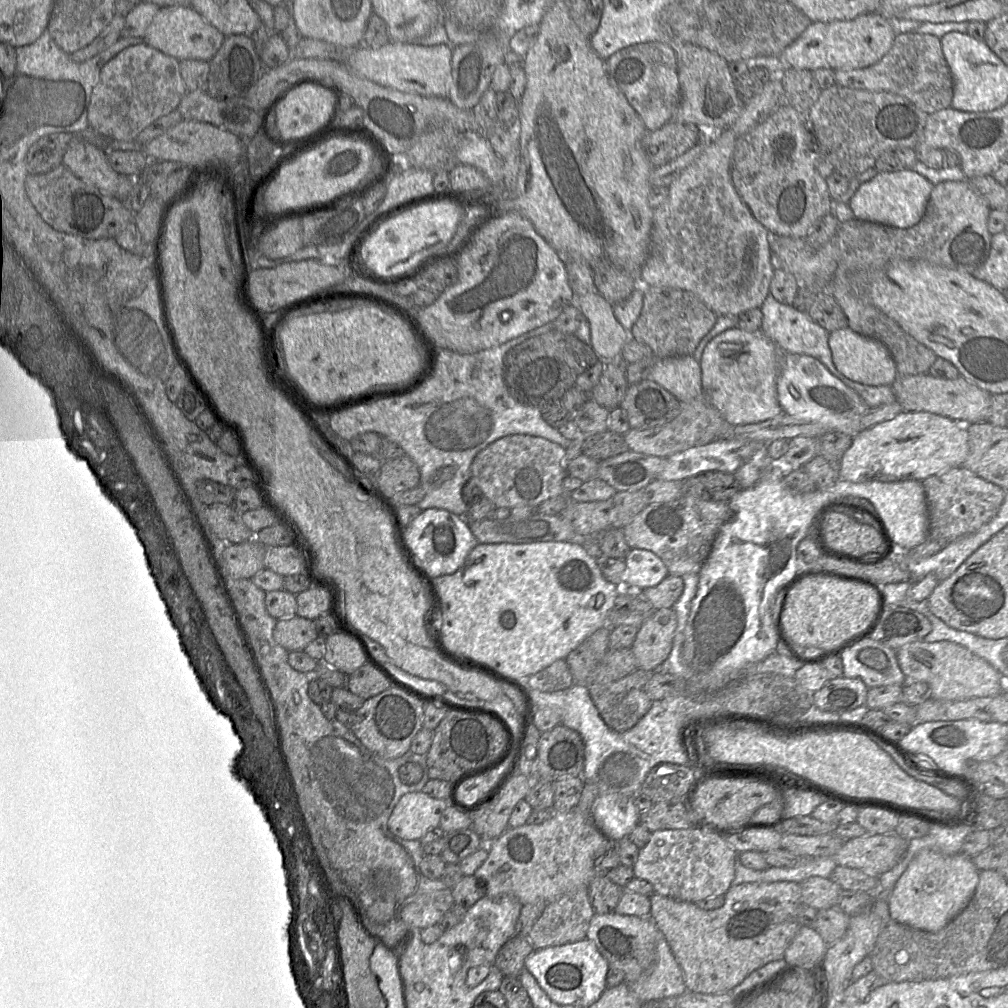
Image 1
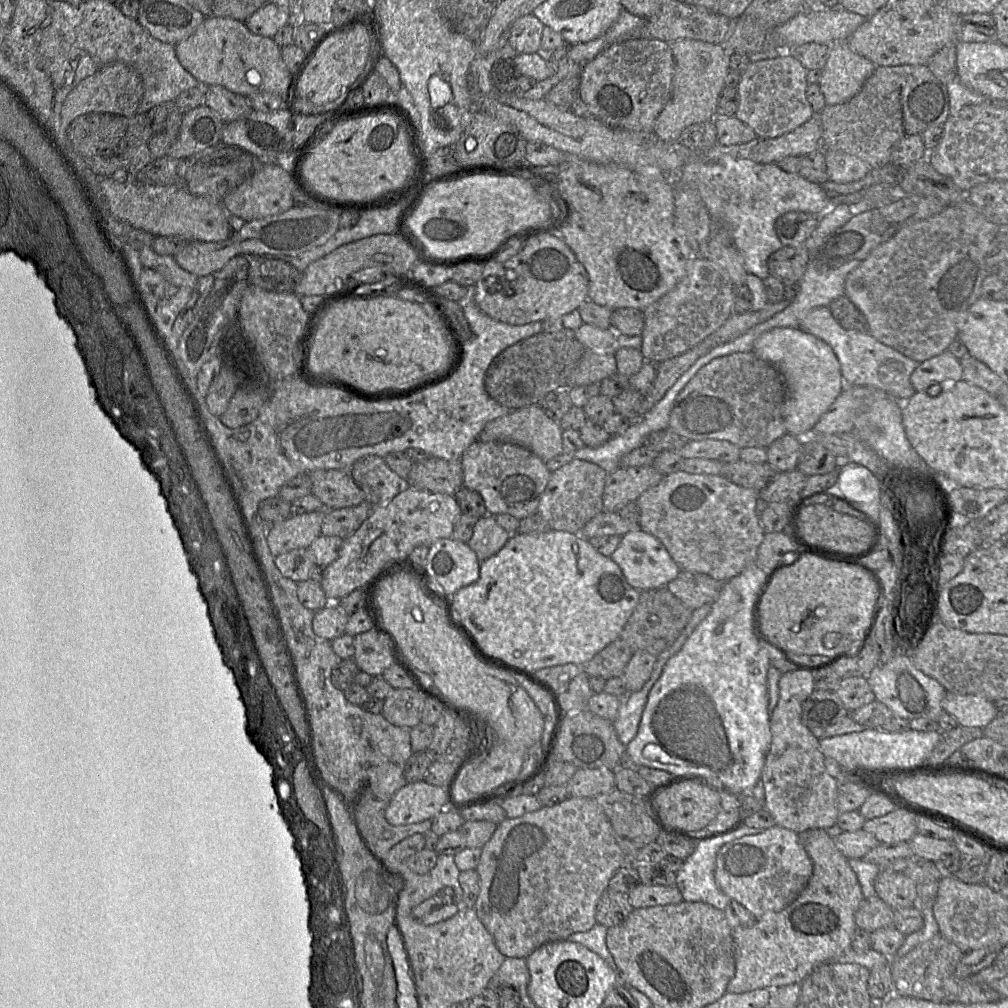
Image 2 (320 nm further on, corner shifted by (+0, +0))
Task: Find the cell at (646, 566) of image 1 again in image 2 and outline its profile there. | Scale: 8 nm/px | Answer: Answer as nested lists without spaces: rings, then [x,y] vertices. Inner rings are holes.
[[[633,530],[621,536],[619,546],[610,557],[620,567],[629,585],[638,591],[666,587],[680,572],[661,541],[642,530]]]

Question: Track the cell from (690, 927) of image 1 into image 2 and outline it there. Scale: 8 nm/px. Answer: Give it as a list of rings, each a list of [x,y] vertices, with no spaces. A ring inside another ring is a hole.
[[[808,829],[798,835],[812,860],[812,876],[801,894],[782,911],[766,914],[752,926],[732,929],[735,975],[727,986],[727,993],[800,984],[818,966],[836,962],[851,948],[857,928],[854,915],[864,900],[857,876],[826,829]]]

